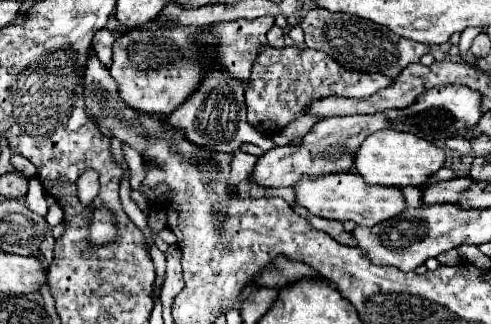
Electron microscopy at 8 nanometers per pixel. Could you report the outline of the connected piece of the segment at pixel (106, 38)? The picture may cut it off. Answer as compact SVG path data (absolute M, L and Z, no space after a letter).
M102 28L102 32L96 32L96 34L94 34L92 50L96 52L98 60L100 60L104 66L110 66L110 62L112 62L112 44L114 44L114 36L112 36L110 30Z

